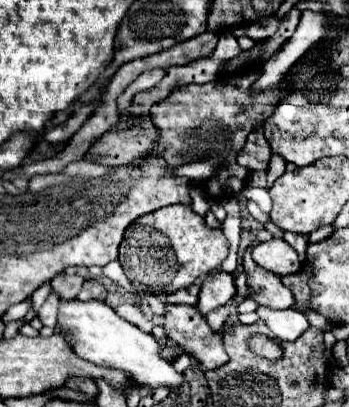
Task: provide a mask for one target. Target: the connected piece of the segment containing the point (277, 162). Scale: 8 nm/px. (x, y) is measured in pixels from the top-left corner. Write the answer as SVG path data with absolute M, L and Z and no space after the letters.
M273 155L273 157L271 157L269 169L267 169L267 179L269 179L269 183L273 183L279 175L283 175L285 165L287 165L287 161L285 161L281 155Z

